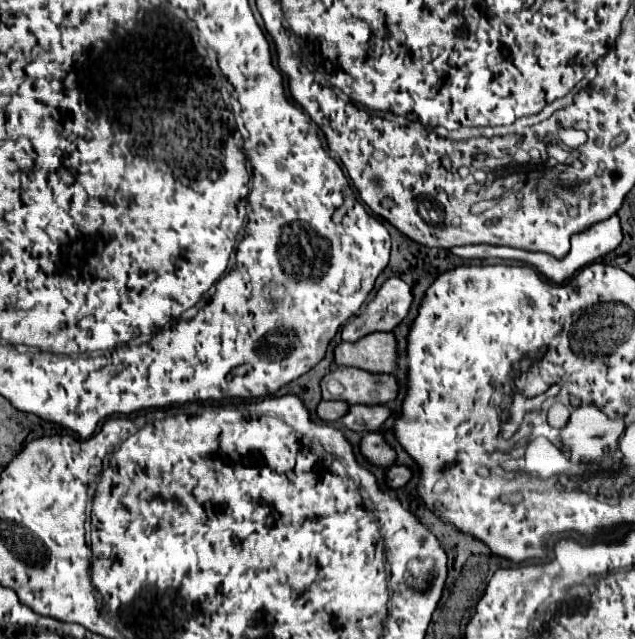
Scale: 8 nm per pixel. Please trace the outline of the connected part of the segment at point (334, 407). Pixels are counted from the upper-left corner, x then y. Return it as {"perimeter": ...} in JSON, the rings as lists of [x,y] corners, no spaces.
{"perimeter":[[[323,400],[317,408],[317,414],[323,422],[335,422],[341,420],[345,416],[345,410],[349,410],[347,402],[339,402],[339,400]]]}

